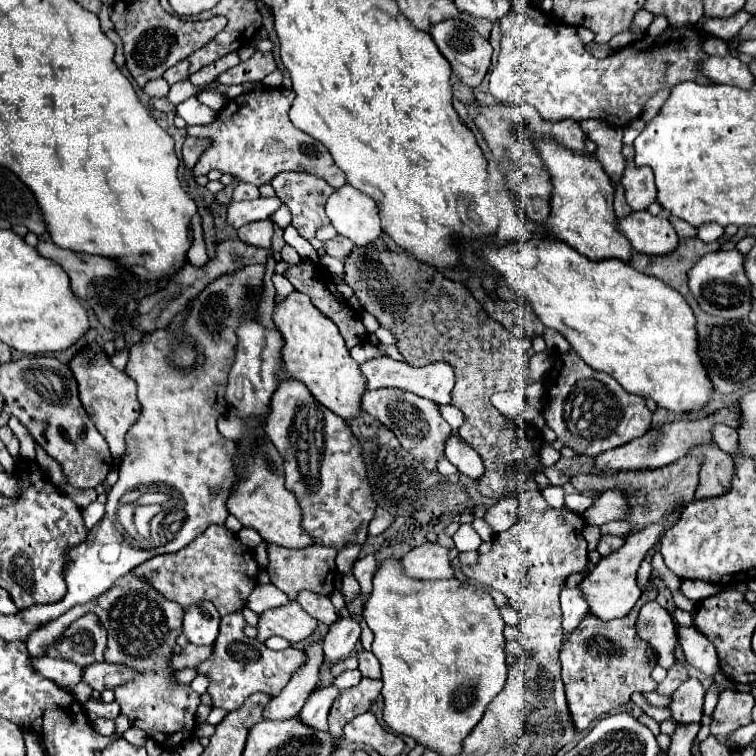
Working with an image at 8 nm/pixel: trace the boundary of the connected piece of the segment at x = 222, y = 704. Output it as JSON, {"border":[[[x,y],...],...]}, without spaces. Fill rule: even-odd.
{"border":[[[233,612],[229,616],[221,618],[221,628],[219,628],[219,636],[213,644],[213,654],[209,660],[201,662],[195,670],[197,674],[203,674],[209,678],[209,686],[207,686],[207,694],[211,696],[213,708],[223,708],[223,710],[237,710],[245,698],[249,694],[255,692],[263,692],[269,696],[277,696],[287,682],[291,680],[291,676],[305,664],[305,652],[297,650],[297,648],[287,648],[283,652],[275,652],[269,650],[263,643],[259,643],[256,639],[248,639],[243,634],[245,628],[245,620],[241,612]]]}

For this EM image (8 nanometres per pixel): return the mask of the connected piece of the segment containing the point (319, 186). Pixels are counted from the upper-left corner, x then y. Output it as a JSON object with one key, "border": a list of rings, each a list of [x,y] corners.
{"border":[[[279,172],[271,180],[271,186],[283,204],[289,206],[293,214],[291,224],[303,238],[313,238],[319,226],[329,224],[329,218],[325,216],[325,200],[333,188],[325,184],[325,180],[307,172]]]}

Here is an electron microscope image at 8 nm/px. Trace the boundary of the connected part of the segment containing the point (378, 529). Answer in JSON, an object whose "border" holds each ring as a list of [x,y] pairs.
{"border":[[[377,508],[375,518],[373,518],[371,524],[369,524],[369,536],[379,536],[379,534],[383,534],[383,532],[391,526],[391,522],[393,522],[393,516],[391,516],[387,510]]]}

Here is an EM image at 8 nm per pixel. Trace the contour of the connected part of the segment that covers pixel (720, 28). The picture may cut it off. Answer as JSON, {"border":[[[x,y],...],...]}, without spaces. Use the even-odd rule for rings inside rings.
{"border":[[[741,10],[739,14],[731,16],[731,18],[703,18],[701,20],[701,28],[717,38],[731,38],[735,32],[739,32],[739,28],[743,28],[749,20],[753,18],[753,14]]]}

